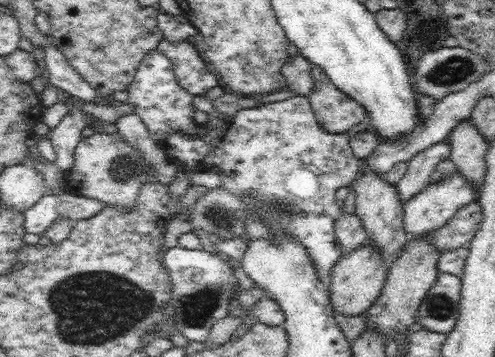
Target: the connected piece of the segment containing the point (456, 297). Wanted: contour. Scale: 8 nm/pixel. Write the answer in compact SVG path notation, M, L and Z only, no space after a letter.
M441 272L420 304L416 322L437 333L452 332L460 312L461 277Z

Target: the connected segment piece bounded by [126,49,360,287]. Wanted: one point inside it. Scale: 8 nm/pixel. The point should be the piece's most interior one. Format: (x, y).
(278, 152)

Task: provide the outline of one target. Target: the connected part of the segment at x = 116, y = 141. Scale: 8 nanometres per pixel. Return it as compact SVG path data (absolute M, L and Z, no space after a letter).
M96 131L92 136L82 138L76 151L74 167L65 174L65 184L74 194L96 199L105 205L122 207L125 211L139 197L140 187L155 180L144 153L132 148L118 132L106 134Z

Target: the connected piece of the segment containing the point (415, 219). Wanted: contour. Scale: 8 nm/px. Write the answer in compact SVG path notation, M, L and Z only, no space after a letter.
M458 172L440 182L431 182L431 184L426 185L424 190L421 190L403 204L406 233L411 238L432 235L442 226L445 226L459 208L476 201L478 198L479 192L472 187L470 181L466 181L464 176Z

